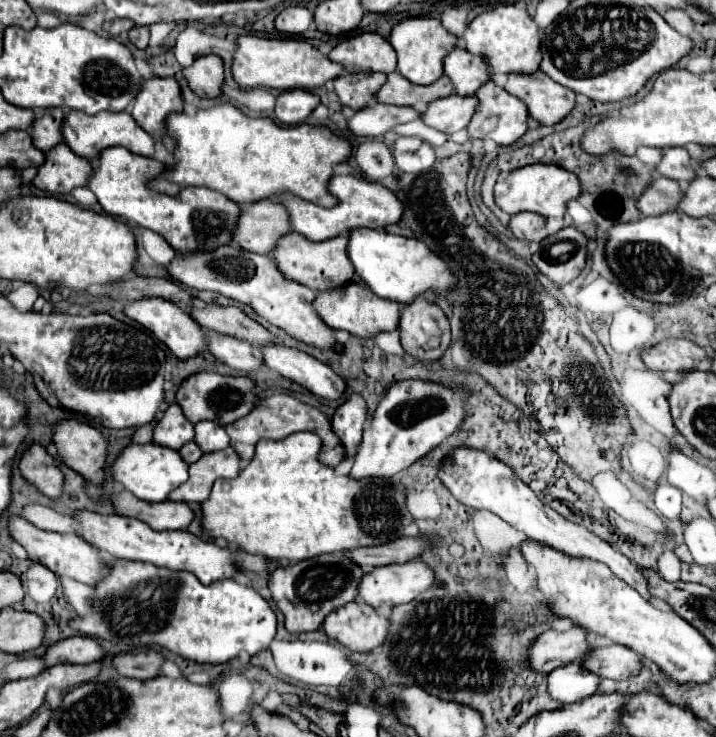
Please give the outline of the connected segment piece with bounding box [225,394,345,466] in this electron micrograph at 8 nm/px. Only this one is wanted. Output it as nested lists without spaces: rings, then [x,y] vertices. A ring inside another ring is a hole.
[[[275,394],[275,396],[269,396],[269,398],[259,400],[257,406],[245,418],[229,424],[225,430],[229,434],[231,448],[239,454],[239,458],[241,458],[243,464],[249,464],[251,462],[251,454],[255,452],[255,442],[259,442],[261,438],[281,440],[281,438],[285,438],[287,434],[293,434],[293,432],[313,432],[313,434],[317,434],[321,438],[319,460],[325,466],[337,466],[345,458],[343,446],[337,440],[337,436],[333,434],[329,418],[325,414],[321,414],[317,408],[311,408],[311,406],[307,406],[307,404],[291,398],[287,394]]]

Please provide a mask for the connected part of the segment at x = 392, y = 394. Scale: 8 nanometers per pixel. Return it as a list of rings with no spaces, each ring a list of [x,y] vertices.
[[[403,380],[391,386],[385,398],[379,402],[363,442],[355,456],[355,464],[349,472],[353,478],[393,478],[401,470],[409,468],[415,460],[425,456],[433,446],[451,436],[465,420],[463,402],[469,394],[463,388],[449,388],[437,382]]]

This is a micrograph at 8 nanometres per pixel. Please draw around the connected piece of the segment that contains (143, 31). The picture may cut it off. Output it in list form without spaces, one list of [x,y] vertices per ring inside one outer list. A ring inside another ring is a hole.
[[[135,26],[129,30],[129,40],[137,46],[137,48],[147,48],[149,44],[149,28],[147,26]]]

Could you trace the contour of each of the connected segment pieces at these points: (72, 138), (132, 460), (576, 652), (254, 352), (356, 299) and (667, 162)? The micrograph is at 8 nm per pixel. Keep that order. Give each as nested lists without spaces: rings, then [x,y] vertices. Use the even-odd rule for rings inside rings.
[[[71,110],[63,120],[63,136],[65,136],[65,144],[69,144],[77,156],[87,160],[95,160],[101,154],[101,150],[111,146],[123,146],[139,156],[153,156],[153,146],[155,146],[155,140],[145,130],[141,130],[141,126],[137,126],[133,116],[127,112],[119,112],[119,114],[99,112],[93,116],[87,116],[83,112]]]
[[[153,442],[151,444],[129,444],[117,454],[117,458],[111,466],[111,476],[117,484],[121,484],[125,490],[133,492],[141,500],[163,502],[163,500],[167,500],[171,490],[175,490],[189,478],[187,468],[189,466],[183,462],[179,452],[175,452],[171,448],[163,448]]]
[[[579,626],[565,632],[545,630],[531,642],[527,650],[529,670],[549,674],[553,668],[579,662],[579,658],[585,658],[585,654],[591,650],[585,636],[587,632]]]
[[[211,334],[207,338],[207,348],[217,360],[221,360],[229,368],[243,372],[243,374],[251,374],[263,366],[261,348],[249,342],[241,342],[239,338]]]
[[[351,282],[333,292],[319,292],[315,298],[315,310],[321,314],[323,322],[335,330],[347,330],[355,338],[375,338],[381,332],[393,332],[399,328],[401,304],[379,298],[365,282]]]
[[[667,148],[663,150],[663,158],[657,166],[657,172],[677,180],[677,182],[691,182],[695,180],[695,168],[691,156],[685,148]]]

